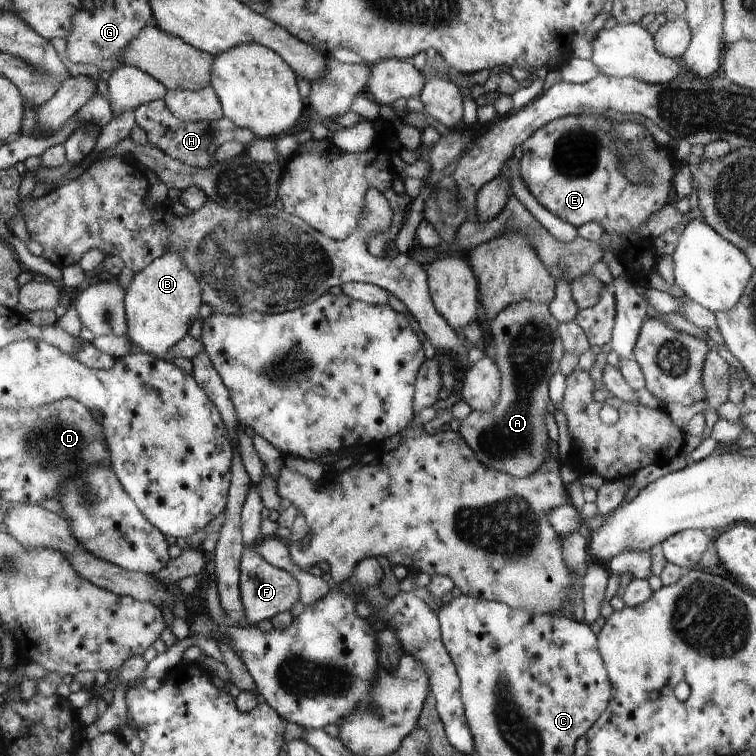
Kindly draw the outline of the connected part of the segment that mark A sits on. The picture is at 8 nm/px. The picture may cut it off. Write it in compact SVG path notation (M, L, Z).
M531 300L508 306L491 320L490 328L497 352L495 363L501 376L499 401L488 412L472 411L461 421L459 433L487 467L524 478L534 474L548 458L548 434L542 422L542 412L548 402L548 382L554 372L558 372L558 362L564 354L561 334L558 334L558 321L550 312L549 305Z

